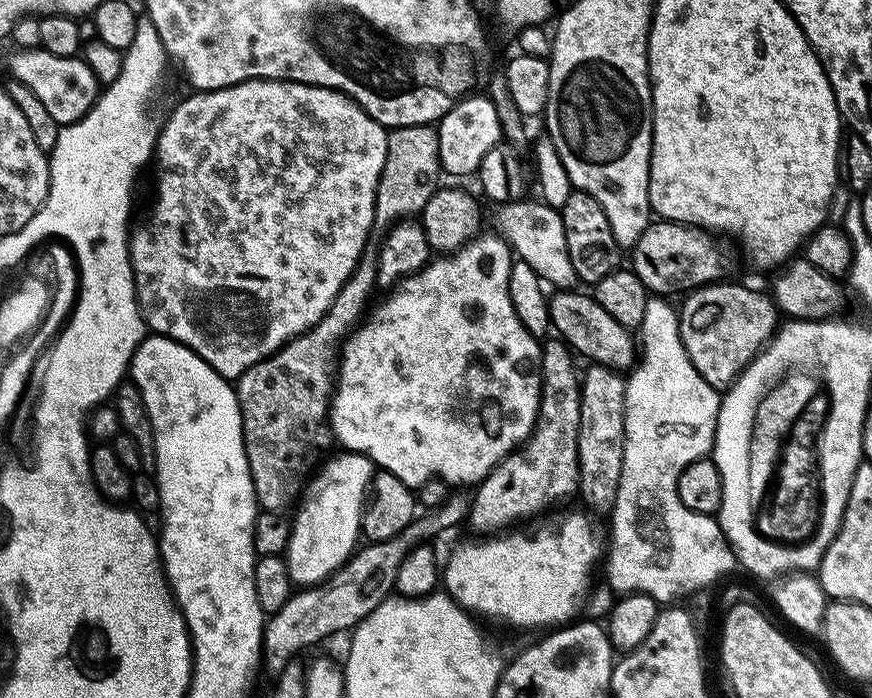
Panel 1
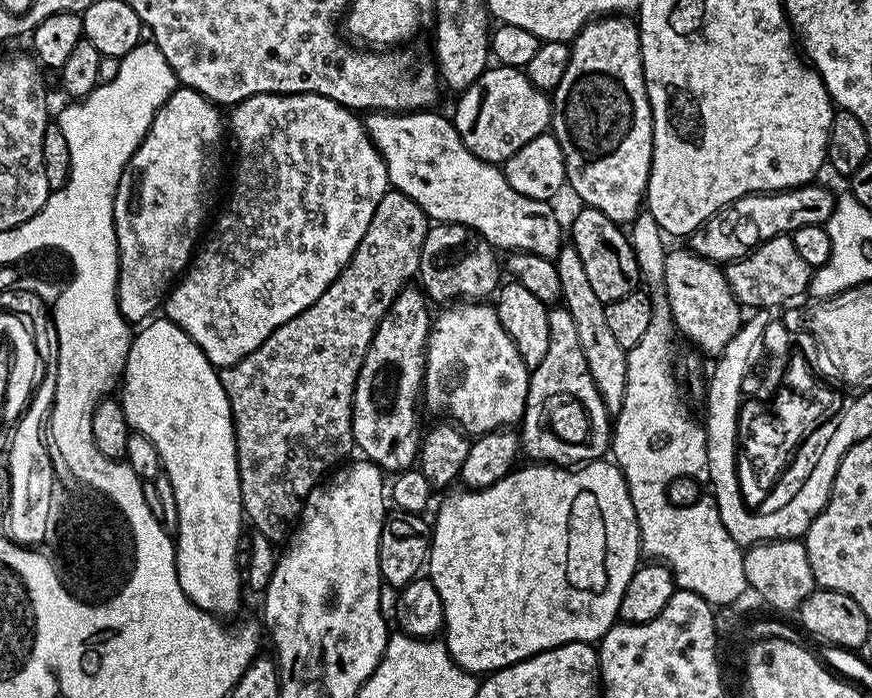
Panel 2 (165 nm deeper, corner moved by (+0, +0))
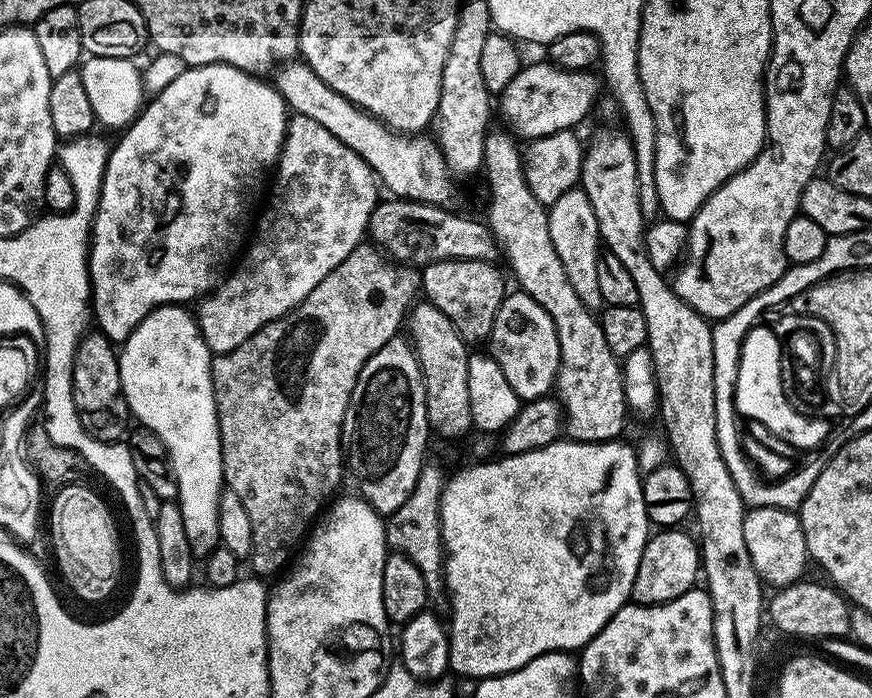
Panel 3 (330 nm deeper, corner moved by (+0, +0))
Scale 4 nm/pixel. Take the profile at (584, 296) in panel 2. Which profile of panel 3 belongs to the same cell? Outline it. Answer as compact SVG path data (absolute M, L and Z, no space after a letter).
M577 186L566 190L558 202L548 208L548 225L550 226L550 242L554 242L554 251L566 269L566 278L570 278L570 286L574 286L578 298L586 307L600 310L605 307L602 289L598 287L598 258L602 251L602 241L598 234L598 218L594 218L594 209L586 198L584 189Z

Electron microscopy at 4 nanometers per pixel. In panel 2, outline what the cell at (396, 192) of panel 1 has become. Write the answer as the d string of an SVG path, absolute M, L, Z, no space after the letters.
M395 190L385 192L382 202L378 202L378 210L374 210L374 218L370 218L370 226L366 226L366 234L362 234L362 242L358 242L350 262L346 262L346 266L340 271L338 278L334 278L334 282L330 282L330 286L324 291L322 298L318 298L318 302L314 302L309 308L302 310L302 314L290 318L290 322L278 326L278 330L270 333L266 338L266 342L262 342L262 346L258 346L250 354L246 354L246 358L242 358L231 368L219 369L222 390L226 390L226 398L230 402L230 410L232 411L232 428L236 431L236 461L238 462L238 478L240 479L240 505L244 508L247 523L249 525L253 524L256 527L255 531L259 535L265 536L267 540L273 542L287 541L299 521L310 490L314 490L317 484L321 483L337 465L349 459L348 451L353 451L354 448L352 438L352 399L356 389L356 379L362 370L362 362L366 358L374 334L378 330L378 322L382 322L386 310L390 308L390 302L394 302L394 298L411 281L408 279L411 276L413 279L419 273L420 251L422 250L422 242L426 242L429 227L428 216L418 206L418 202L406 198L406 194Z

